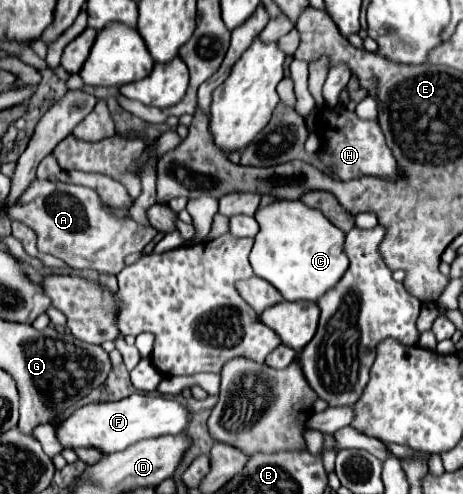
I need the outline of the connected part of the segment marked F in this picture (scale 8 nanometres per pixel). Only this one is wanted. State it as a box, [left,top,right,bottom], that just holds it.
[57,394,191,454]

